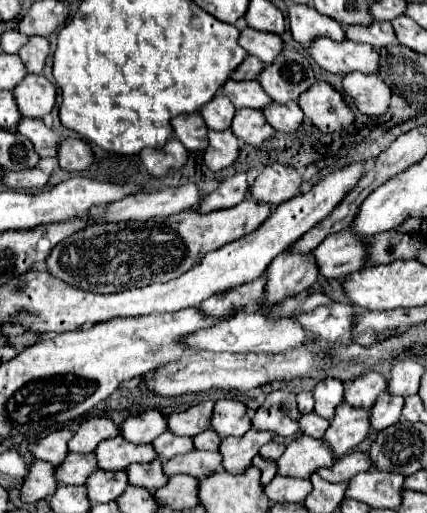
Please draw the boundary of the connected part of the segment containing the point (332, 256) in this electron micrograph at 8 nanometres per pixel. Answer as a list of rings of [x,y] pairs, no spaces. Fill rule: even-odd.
[[[339,232],[325,238],[311,256],[317,262],[319,274],[323,278],[343,278],[351,272],[357,272],[365,264],[365,246],[363,240],[353,238],[349,232]]]

